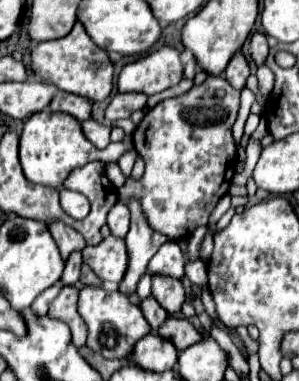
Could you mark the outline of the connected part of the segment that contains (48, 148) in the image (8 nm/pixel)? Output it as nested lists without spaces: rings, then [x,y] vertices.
[[[42,110],[38,114],[32,114],[28,118],[28,122],[24,124],[24,130],[20,136],[20,164],[30,182],[42,184],[42,186],[52,186],[52,188],[60,190],[62,182],[68,178],[68,174],[74,168],[84,166],[92,160],[102,160],[102,162],[118,160],[122,156],[122,152],[128,148],[132,148],[130,134],[126,136],[124,142],[110,144],[106,150],[98,150],[82,134],[82,126],[76,118],[72,118],[70,114],[64,114],[64,112]]]

